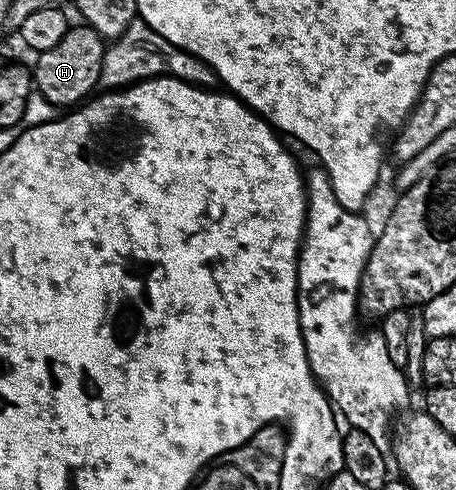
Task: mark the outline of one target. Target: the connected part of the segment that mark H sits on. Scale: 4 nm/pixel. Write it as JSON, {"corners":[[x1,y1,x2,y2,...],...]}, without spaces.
{"corners":[[88,25,80,26,70,26,63,41,40,52,36,56,37,64,31,67,36,94,47,97,47,101,51,101,57,109,69,109,88,100,94,94,93,86,96,88,101,82,106,40]]}

